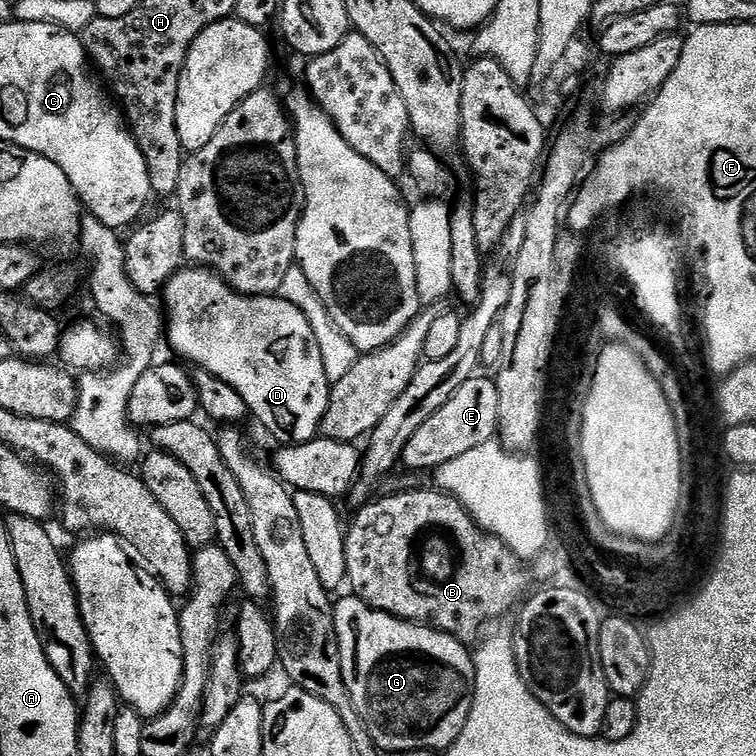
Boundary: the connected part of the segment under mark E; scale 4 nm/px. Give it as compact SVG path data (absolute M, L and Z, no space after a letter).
M477 374L469 378L438 410L423 424L406 442L406 450L402 457L403 467L413 468L416 472L424 472L441 468L446 462L454 462L466 450L474 450L474 446L482 446L490 442L497 435L500 423L498 422L498 390L495 379L488 380L483 374Z

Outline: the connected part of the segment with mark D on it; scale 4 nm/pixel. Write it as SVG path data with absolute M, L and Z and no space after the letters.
M199 266L181 267L180 271L175 272L164 285L163 296L164 304L162 303L162 308L166 313L166 344L169 344L178 355L185 356L189 360L189 362L187 361L189 365L197 364L195 366L197 369L214 374L222 382L234 386L234 390L238 390L238 394L242 394L242 398L254 420L256 416L257 422L277 440L275 442L277 445L305 444L317 439L320 423L326 414L326 406L328 405L330 378L326 374L326 366L322 366L322 350L318 350L318 338L314 334L310 322L306 322L306 314L302 314L302 310L298 310L298 306L286 302L283 296L279 294L274 296L243 296L240 292L233 290L222 277L217 276L211 269Z

